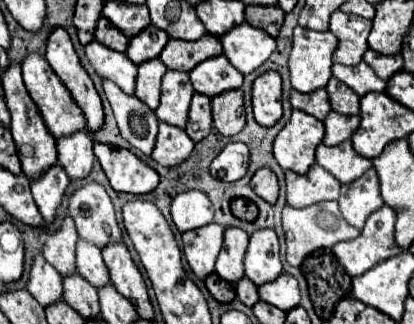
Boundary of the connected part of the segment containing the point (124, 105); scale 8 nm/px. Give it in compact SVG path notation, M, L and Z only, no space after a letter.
M103 78L103 90L113 108L121 136L133 148L141 150L143 154L151 154L159 122L155 112L139 98L123 94L123 90L119 90L119 86L115 86L113 82L107 82L107 78Z

